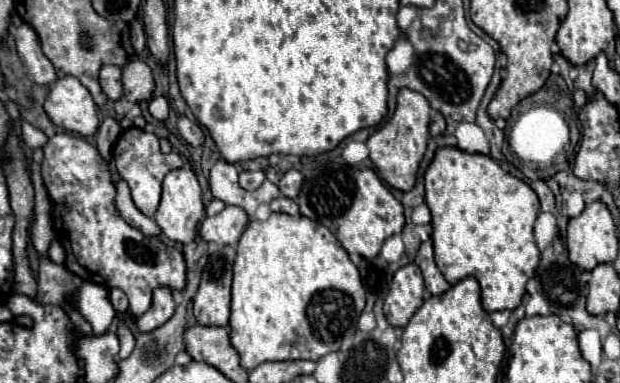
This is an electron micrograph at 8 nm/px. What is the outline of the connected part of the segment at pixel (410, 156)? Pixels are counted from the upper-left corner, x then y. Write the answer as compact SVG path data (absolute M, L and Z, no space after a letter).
M402 88L398 92L398 102L396 102L396 112L392 114L392 118L374 134L370 134L370 138L366 140L366 146L370 150L370 160L374 162L374 166L378 168L382 180L386 180L392 188L398 190L410 190L416 182L416 172L418 172L418 164L426 152L426 144L428 144L428 122L430 122L430 104L424 96L420 96L420 92Z

